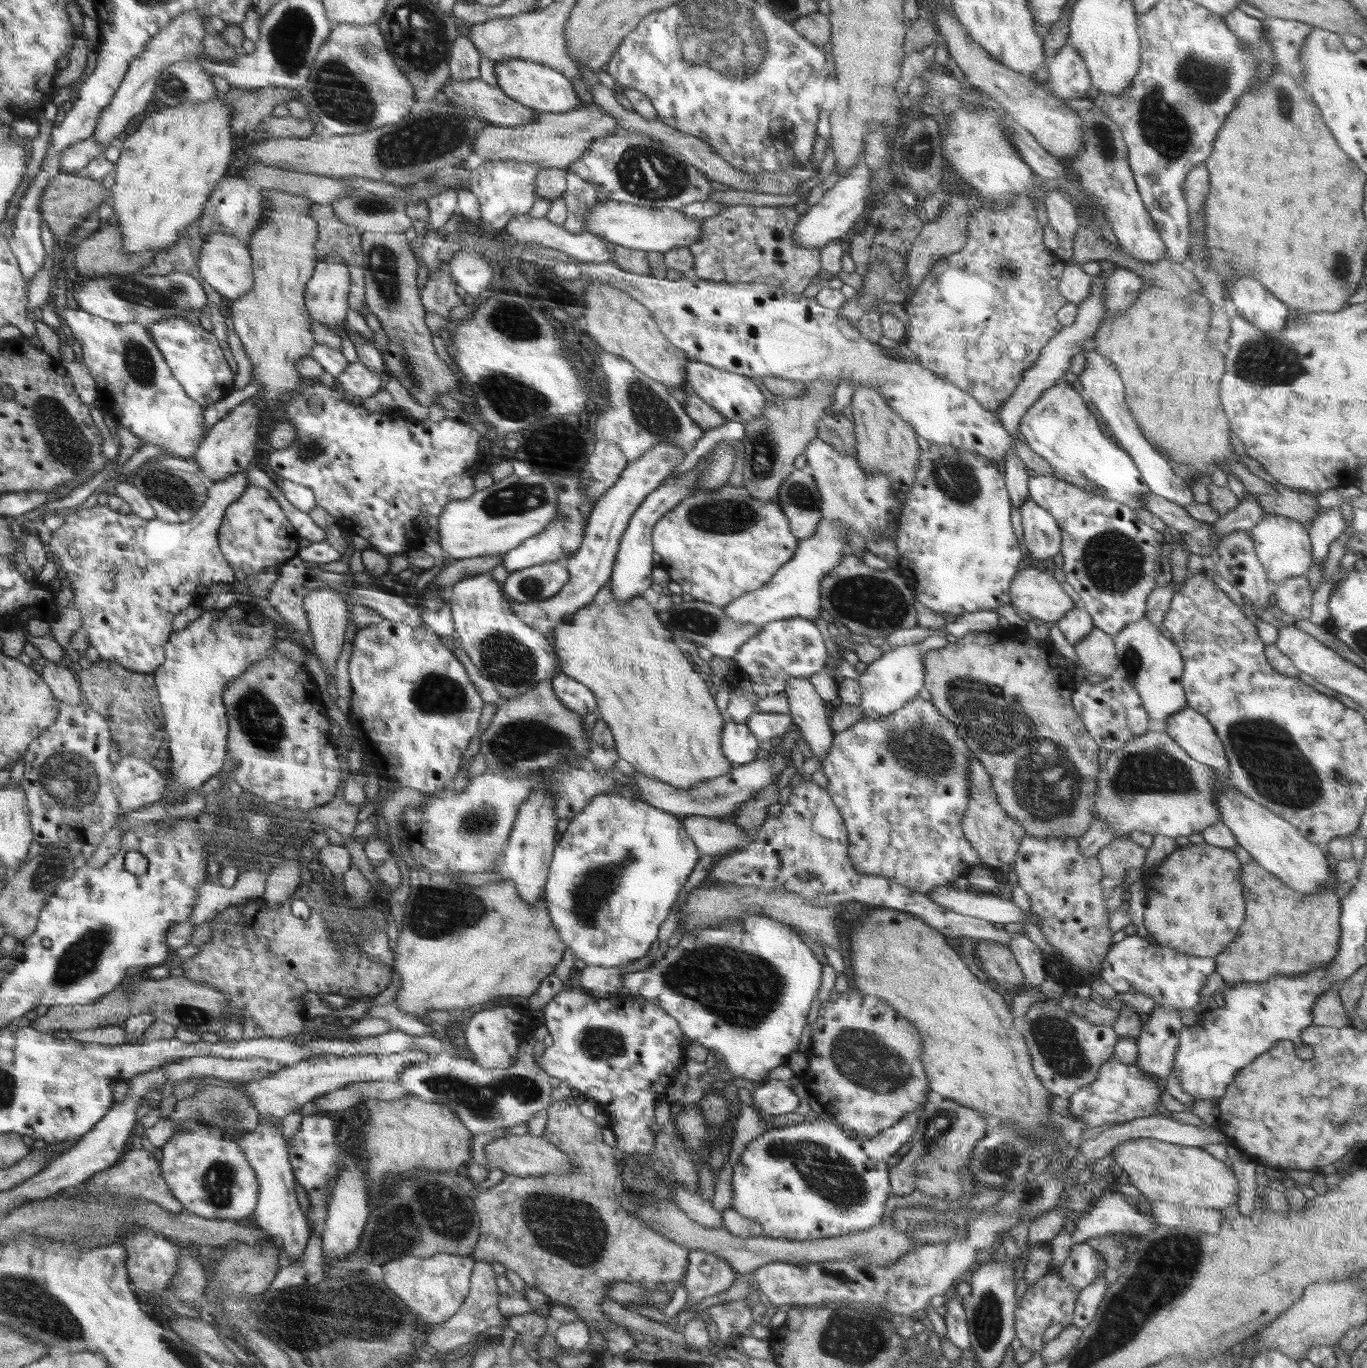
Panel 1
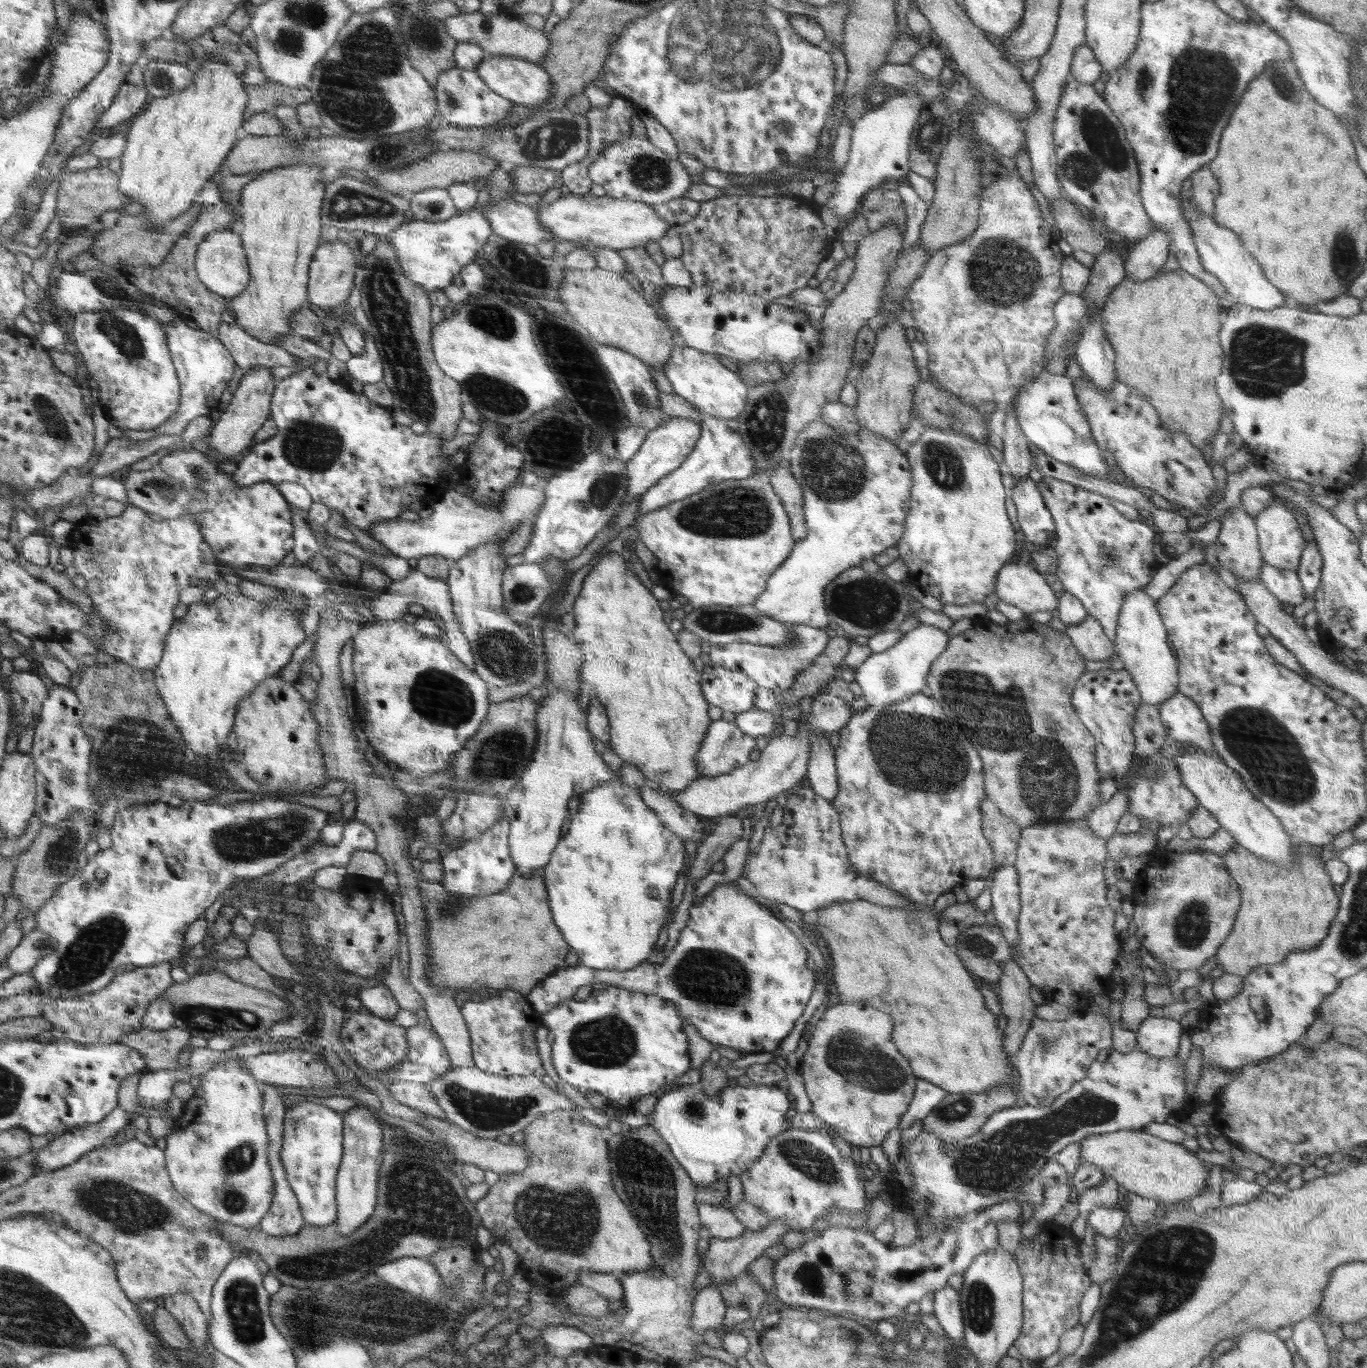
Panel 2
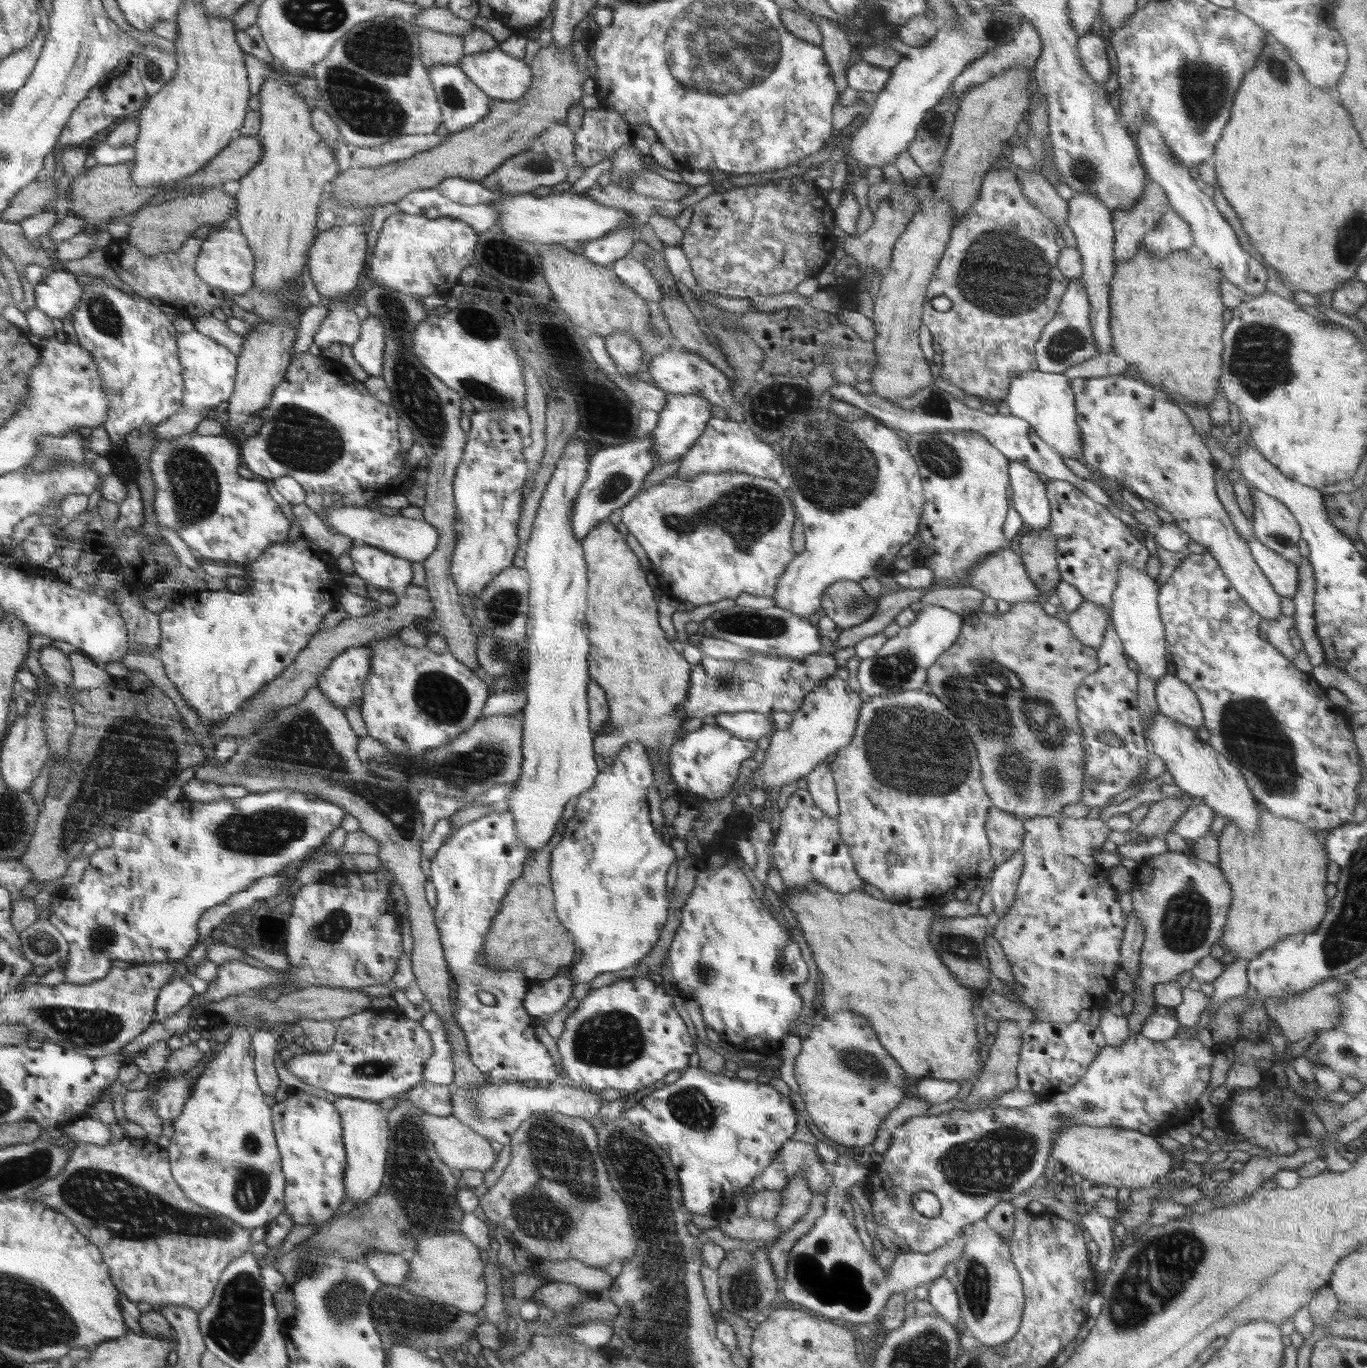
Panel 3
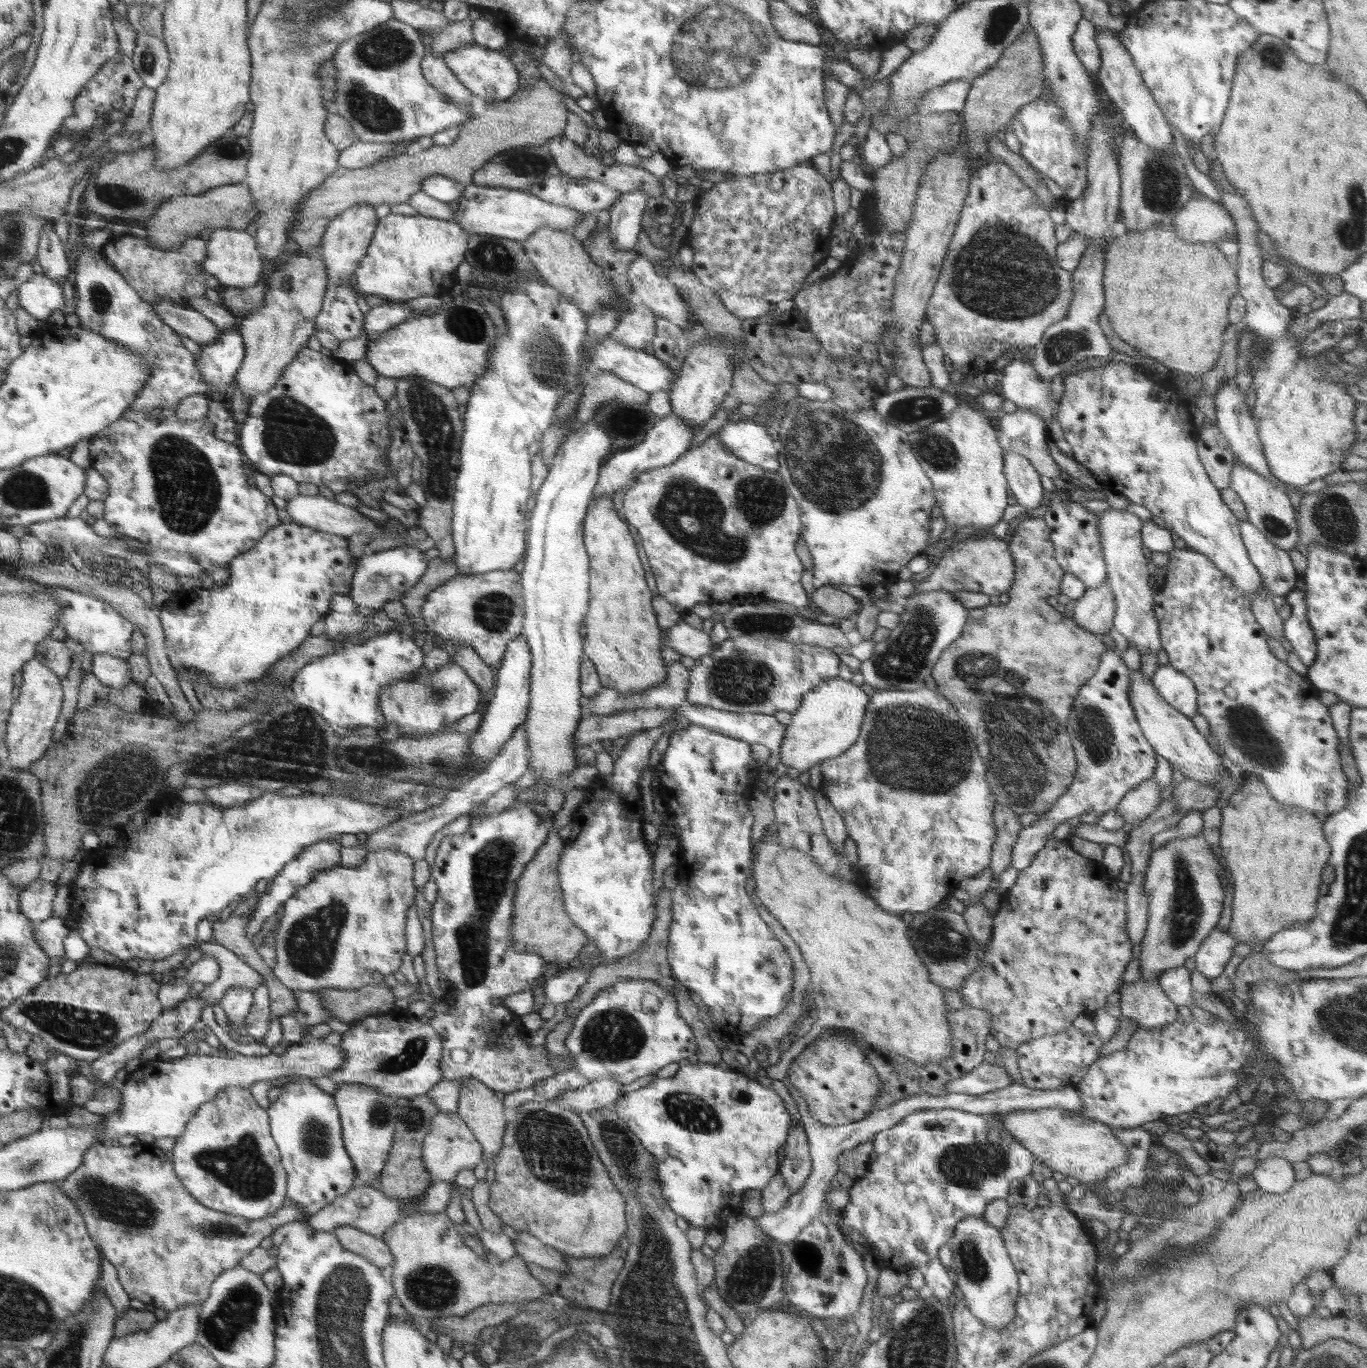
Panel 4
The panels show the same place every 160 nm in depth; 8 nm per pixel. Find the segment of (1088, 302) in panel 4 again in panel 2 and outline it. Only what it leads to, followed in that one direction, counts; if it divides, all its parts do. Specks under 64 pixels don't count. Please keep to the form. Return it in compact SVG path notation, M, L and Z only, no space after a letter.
M1066 293L1053 306L1056 326L1052 334L1048 336L1048 344L1045 348L1045 357L1050 357L1052 353L1060 353L1062 347L1066 345L1066 337L1076 331L1084 315L1086 315L1087 304L1082 295Z

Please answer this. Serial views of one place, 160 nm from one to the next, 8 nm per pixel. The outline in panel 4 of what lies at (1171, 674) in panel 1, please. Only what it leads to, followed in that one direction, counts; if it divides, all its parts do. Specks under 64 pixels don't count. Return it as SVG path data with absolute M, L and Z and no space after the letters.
M1108 509L1099 513L1097 518L1097 531L1100 537L1100 546L1103 552L1103 557L1106 563L1107 583L1110 586L1114 596L1114 604L1116 604L1115 615L1113 618L1113 627L1127 638L1130 645L1136 646L1140 654L1158 653L1161 646L1161 638L1159 635L1159 624L1156 618L1156 604L1154 594L1148 585L1148 559L1144 557L1142 551L1141 528L1143 521L1134 513L1129 511L1119 511L1117 509Z

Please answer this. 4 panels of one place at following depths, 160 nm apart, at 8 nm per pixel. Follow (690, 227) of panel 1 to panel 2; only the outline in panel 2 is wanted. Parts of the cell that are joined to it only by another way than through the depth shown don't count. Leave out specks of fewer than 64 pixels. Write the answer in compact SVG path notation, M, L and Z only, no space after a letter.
M568 194L549 205L536 208L539 223L551 230L558 240L572 240L581 244L620 250L644 247L652 240L660 240L672 225L668 224L648 203L630 199L615 199L610 195L595 196Z

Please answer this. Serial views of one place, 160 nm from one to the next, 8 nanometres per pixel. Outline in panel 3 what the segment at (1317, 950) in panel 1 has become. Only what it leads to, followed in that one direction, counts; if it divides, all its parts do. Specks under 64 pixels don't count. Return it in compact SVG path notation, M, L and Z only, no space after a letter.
M1262 806L1256 834L1244 834L1236 824L1226 824L1218 839L1218 866L1232 893L1222 936L1226 952L1249 961L1286 936L1316 930L1330 901L1324 894L1330 861L1317 836L1304 824L1272 816Z

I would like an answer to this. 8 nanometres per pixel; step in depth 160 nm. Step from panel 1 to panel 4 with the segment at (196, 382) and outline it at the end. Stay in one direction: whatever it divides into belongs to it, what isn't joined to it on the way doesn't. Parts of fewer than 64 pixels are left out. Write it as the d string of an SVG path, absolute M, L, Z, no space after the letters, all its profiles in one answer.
M238 329L224 332L216 342L208 345L200 345L200 354L196 357L195 363L198 371L203 376L202 380L208 384L208 393L204 395L209 399L224 400L226 392L233 388L235 374L243 365L244 342Z

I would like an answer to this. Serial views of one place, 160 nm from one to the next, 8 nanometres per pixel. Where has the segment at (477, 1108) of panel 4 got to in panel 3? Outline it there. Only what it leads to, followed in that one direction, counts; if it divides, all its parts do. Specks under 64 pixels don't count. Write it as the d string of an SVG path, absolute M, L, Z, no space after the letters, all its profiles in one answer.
M316 686L310 687L300 702L283 708L279 711L278 718L269 722L269 725L259 733L247 735L245 743L236 749L236 753L230 756L225 764L219 765L214 753L207 755L206 760L195 767L194 777L206 782L216 782L216 784L242 785L250 793L268 792L280 789L295 789L305 795L312 791L319 799L332 801L333 804L340 805L345 813L351 814L360 823L360 831L372 836L378 843L377 856L381 865L394 874L398 886L403 890L407 898L407 918L411 924L413 949L412 949L412 970L415 976L413 984L419 986L426 1000L432 1004L432 1013L439 1012L441 1019L445 1022L448 1038L452 1044L455 1082L454 1086L484 1085L487 1080L483 1072L471 1063L469 1048L465 1034L453 1017L455 1003L450 999L450 987L448 984L453 981L450 976L442 942L440 941L440 931L435 925L433 909L428 905L424 893L424 885L429 880L421 870L420 862L422 858L423 823L420 818L417 799L419 789L411 786L402 786L392 780L380 778L371 773L370 769L363 764L358 755L359 736L352 731L346 719L344 710L340 710L327 696Z

